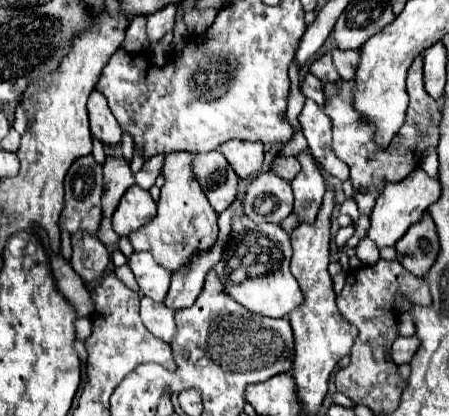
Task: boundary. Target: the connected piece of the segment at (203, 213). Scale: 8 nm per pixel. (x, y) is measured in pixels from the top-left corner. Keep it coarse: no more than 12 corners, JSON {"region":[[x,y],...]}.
{"region":[[193,152],[165,154],[151,224],[131,232],[169,272],[217,240]]}

